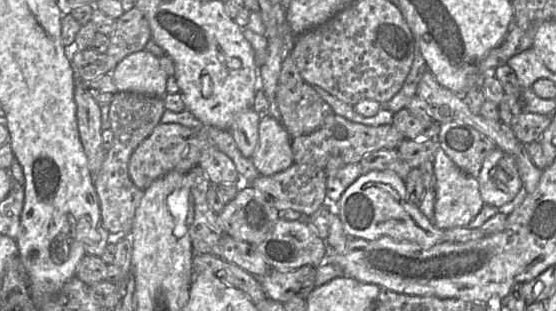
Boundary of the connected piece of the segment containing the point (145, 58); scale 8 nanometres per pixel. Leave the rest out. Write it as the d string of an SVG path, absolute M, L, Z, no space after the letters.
M145 50L126 56L107 74L111 74L119 92L134 92L162 98L167 94L168 75L159 58Z

